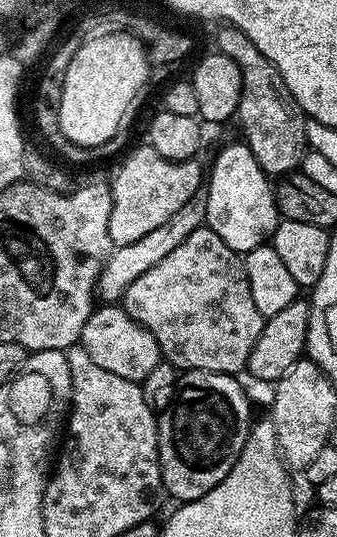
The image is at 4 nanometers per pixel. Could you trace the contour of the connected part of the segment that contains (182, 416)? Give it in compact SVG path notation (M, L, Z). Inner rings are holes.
M189 372L179 377L176 399L158 420L158 451L162 488L176 499L187 502L202 498L239 461L243 444L253 423L248 396L235 375L226 372Z

